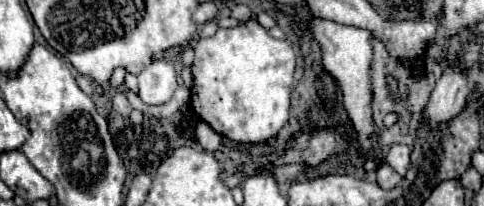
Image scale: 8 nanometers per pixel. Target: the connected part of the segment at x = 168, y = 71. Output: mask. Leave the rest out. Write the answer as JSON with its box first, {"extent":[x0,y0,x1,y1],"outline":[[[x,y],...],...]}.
{"extent":[139,59,177,105],"outline":[[[167,59],[153,61],[147,69],[139,73],[139,97],[147,105],[167,103],[177,89],[177,73]]]}

